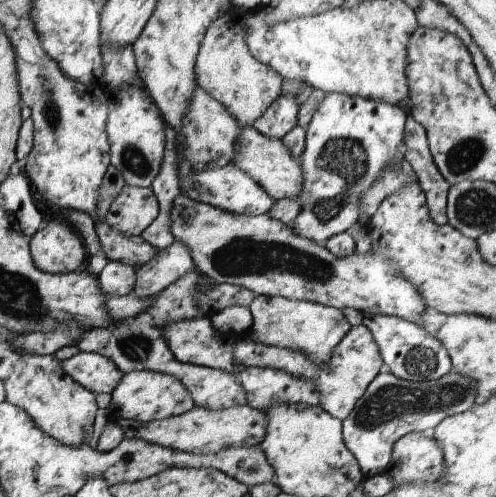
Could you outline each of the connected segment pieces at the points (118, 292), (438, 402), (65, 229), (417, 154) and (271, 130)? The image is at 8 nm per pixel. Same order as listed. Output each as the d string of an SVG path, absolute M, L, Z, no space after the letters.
M109 261L97 274L99 289L106 297L121 297L133 292L137 269L123 262Z
M385 365L366 387L362 398L342 421L344 444L353 453L364 478L380 475L389 467L394 443L405 433L435 427L446 417L460 414L475 403L476 381L453 368L436 380L412 382L394 376Z
M57 220L44 223L29 240L35 266L50 274L74 272L86 258L84 248L76 229Z
M407 114L404 130L404 159L412 166L416 180L422 192L426 194L425 204L428 207L430 218L437 225L446 224L448 223L447 194L451 184L433 163L427 132L410 114Z
M280 94L252 126L268 138L282 140L287 132L297 126L299 106L297 96Z

